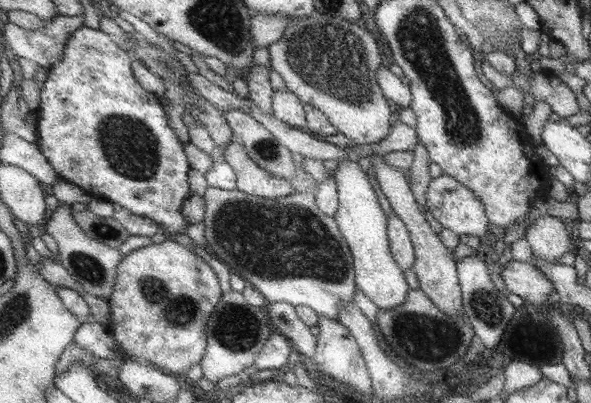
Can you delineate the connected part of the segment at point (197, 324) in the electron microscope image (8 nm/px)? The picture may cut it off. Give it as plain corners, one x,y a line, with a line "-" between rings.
172,239
144,246
123,257
110,305
110,333
128,359
179,374
199,363
208,348
209,320
220,304
220,282
212,268

